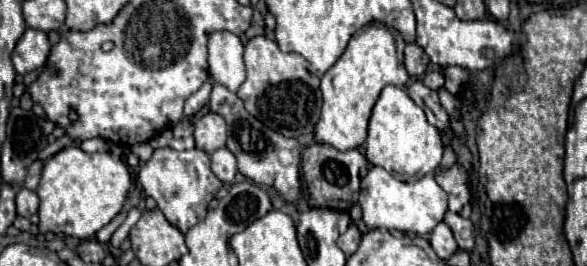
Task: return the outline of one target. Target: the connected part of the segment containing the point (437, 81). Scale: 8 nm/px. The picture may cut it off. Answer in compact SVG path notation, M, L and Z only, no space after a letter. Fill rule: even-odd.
M431 70L431 72L427 72L427 74L425 74L425 80L423 80L423 84L425 84L425 86L429 86L431 90L441 88L441 86L443 86L443 82L445 82L443 70Z

